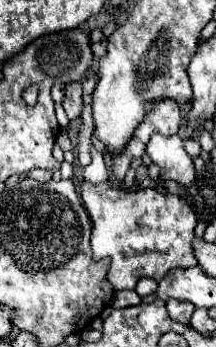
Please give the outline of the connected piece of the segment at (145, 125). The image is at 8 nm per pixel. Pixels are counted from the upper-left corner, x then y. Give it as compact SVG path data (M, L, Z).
M162 100L156 104L156 110L150 110L146 118L140 122L140 126L136 126L134 136L146 144L154 132L162 136L178 134L180 122L182 122L182 116L180 116L180 108L176 106L176 102Z

